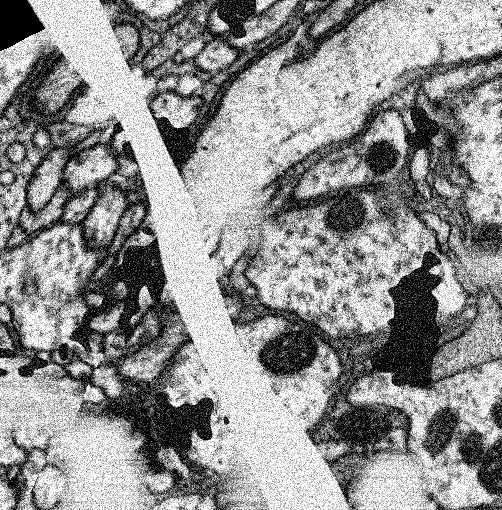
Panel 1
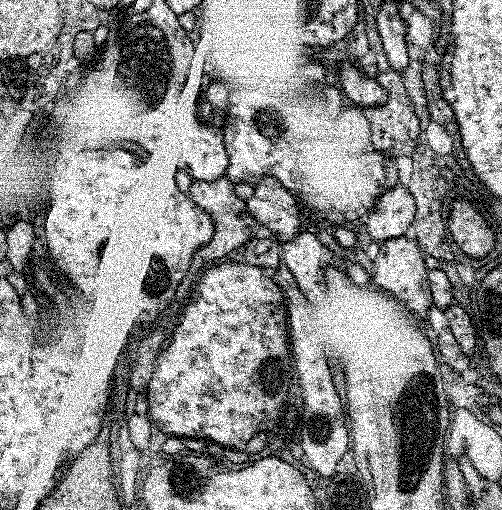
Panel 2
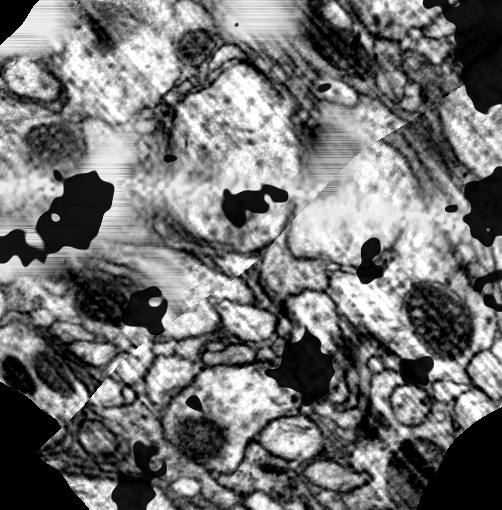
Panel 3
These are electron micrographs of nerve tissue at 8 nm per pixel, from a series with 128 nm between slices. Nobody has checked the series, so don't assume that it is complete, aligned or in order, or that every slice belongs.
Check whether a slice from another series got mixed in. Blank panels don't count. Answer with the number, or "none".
none

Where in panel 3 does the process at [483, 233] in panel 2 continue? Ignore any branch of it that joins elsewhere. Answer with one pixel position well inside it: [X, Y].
[96, 438]

